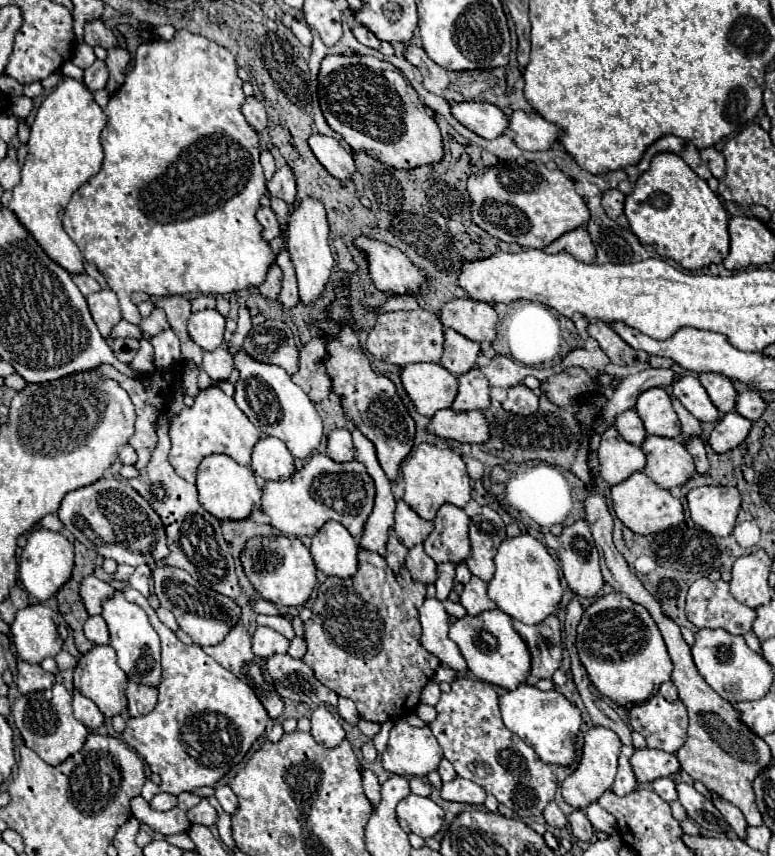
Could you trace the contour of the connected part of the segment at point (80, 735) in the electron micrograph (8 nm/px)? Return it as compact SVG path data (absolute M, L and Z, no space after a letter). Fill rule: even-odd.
M55 683L51 689L29 693L17 699L13 705L13 717L17 729L25 739L25 745L49 765L59 765L67 757L75 755L89 735L89 729L85 729L85 725L81 725L81 721L73 717L71 693L61 683Z

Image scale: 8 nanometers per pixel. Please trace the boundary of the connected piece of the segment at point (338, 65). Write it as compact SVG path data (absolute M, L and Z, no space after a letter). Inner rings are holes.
M329 55L321 63L319 71L319 103L329 127L339 133L353 151L369 153L373 159L391 165L395 169L415 169L421 165L433 165L443 157L441 131L429 109L419 101L417 91L403 77L403 73L387 61L363 55Z

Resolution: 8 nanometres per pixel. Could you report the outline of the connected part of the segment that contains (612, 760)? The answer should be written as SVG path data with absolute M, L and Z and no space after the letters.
M591 727L585 733L581 759L579 759L575 771L561 783L561 795L563 795L565 803L569 803L575 809L585 809L593 801L597 801L607 789L611 789L615 773L617 773L619 751L621 751L621 741L619 741L619 737L611 729Z

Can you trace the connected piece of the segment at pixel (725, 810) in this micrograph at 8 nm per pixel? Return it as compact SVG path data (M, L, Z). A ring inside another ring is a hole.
M713 797L711 801L723 813L723 817L729 821L733 833L737 833L743 839L745 837L745 829L747 829L747 823L745 823L743 813L735 805L731 805L727 799L723 799L723 797Z

